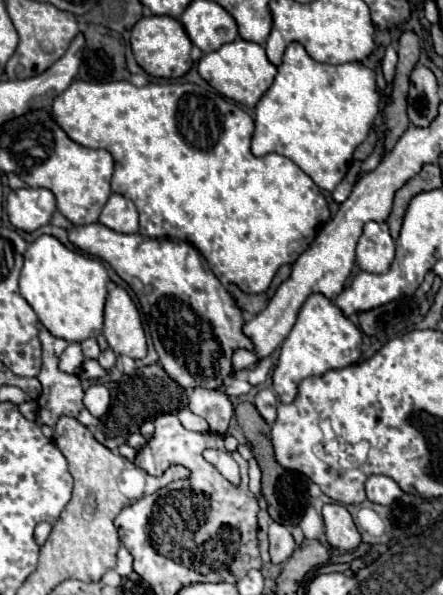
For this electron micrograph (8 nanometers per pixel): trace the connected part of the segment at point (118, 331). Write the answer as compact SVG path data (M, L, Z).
M113 287L105 303L103 335L109 347L133 359L147 355L147 339L141 325L141 315L123 287Z

